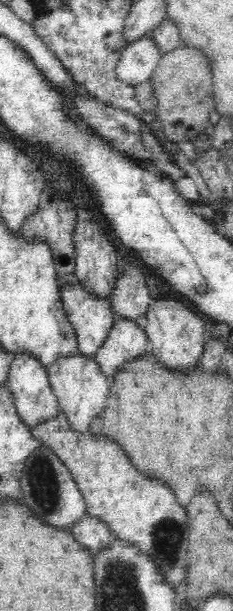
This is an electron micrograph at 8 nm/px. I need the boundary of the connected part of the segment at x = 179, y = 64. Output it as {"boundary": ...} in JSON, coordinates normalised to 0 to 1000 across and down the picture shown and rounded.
{"boundary":[[[777,72],[691,90],[644,133],[678,155],[678,180],[661,187],[695,195],[695,216],[747,234],[833,231],[901,203],[897,185],[923,178],[910,113],[884,87],[850,77]]]}

